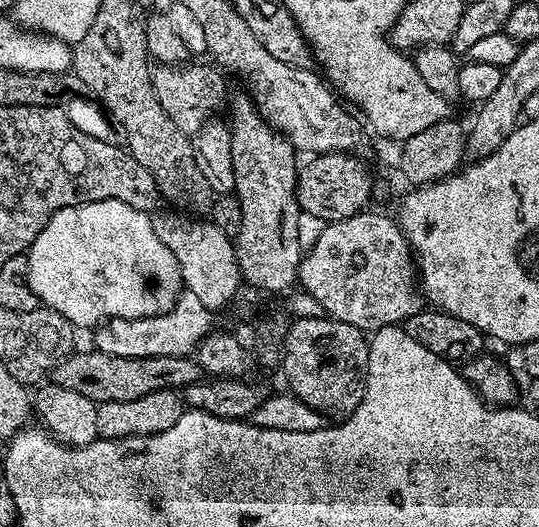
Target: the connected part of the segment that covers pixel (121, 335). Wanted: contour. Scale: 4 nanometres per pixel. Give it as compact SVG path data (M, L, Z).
M182 291L175 305L159 316L137 318L136 320L108 320L94 329L94 347L105 354L121 358L157 358L158 356L191 356L199 342L212 331L212 309L197 298L197 294Z

